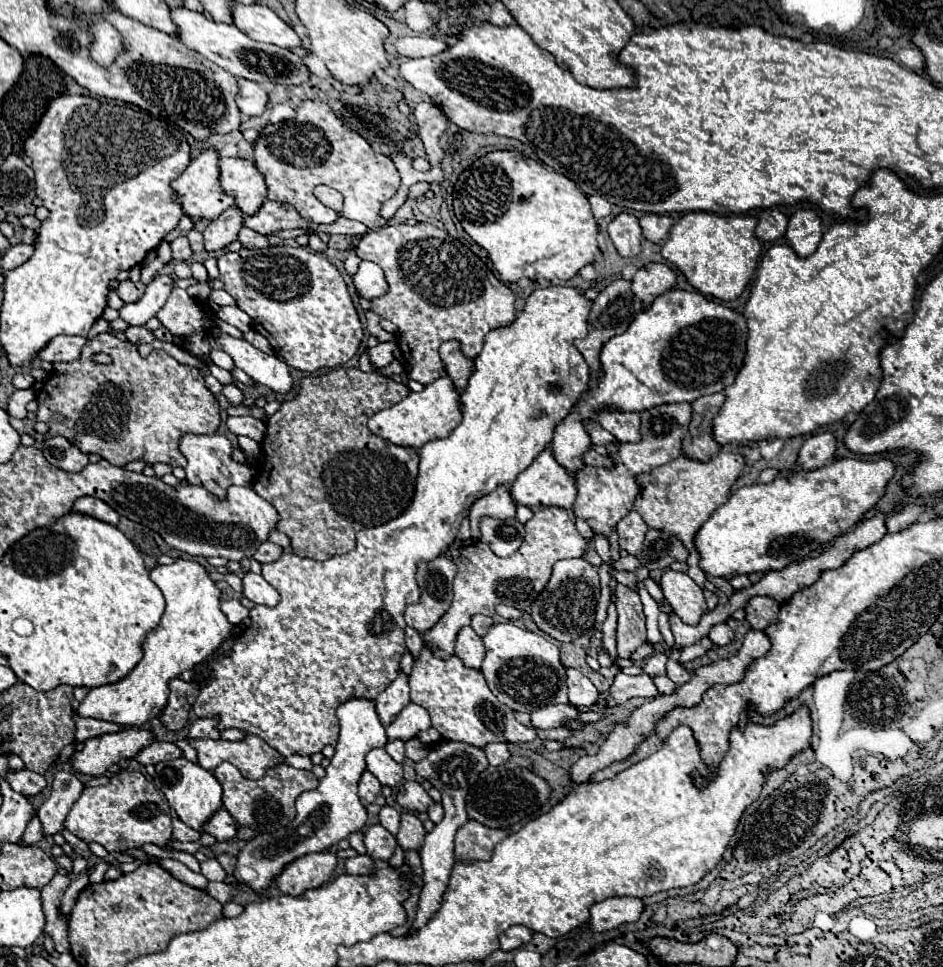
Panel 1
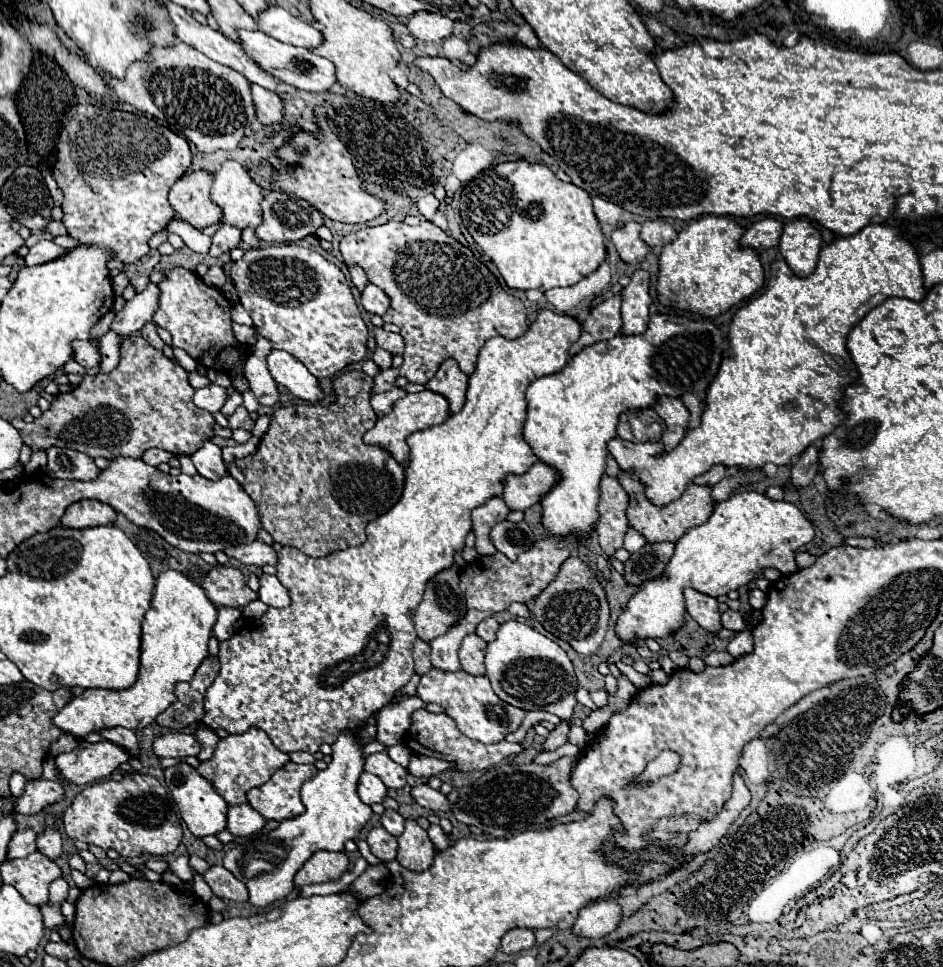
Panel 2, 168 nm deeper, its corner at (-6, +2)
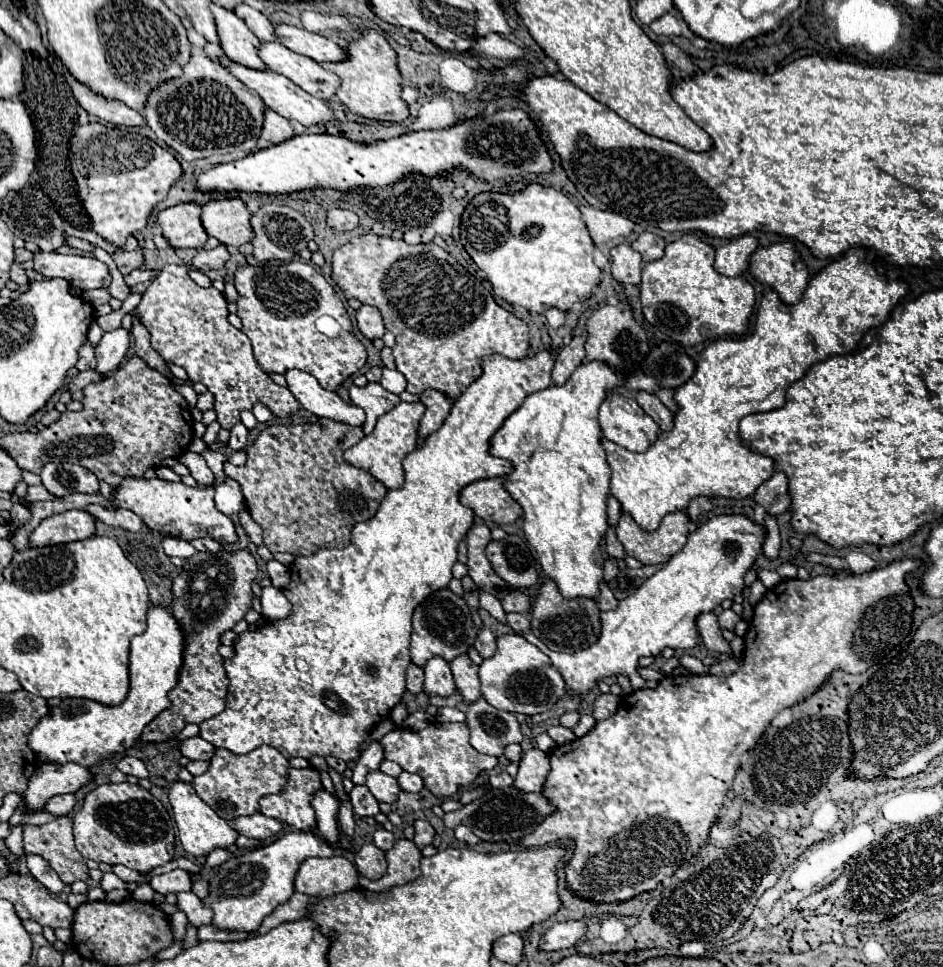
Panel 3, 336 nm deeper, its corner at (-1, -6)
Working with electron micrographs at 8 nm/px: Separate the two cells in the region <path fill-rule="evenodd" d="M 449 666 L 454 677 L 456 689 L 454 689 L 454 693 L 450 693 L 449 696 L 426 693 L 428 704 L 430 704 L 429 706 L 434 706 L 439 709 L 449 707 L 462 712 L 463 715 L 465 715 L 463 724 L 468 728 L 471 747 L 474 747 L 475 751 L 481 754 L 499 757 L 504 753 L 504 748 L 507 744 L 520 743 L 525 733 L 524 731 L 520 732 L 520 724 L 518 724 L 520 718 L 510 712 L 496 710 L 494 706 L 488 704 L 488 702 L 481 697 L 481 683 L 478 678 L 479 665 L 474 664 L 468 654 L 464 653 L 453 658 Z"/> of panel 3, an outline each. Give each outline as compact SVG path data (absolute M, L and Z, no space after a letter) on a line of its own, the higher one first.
M467 653L456 656L449 663L454 677L455 686L460 690L466 703L472 703L481 697L481 687L478 674L479 665L470 660Z
M454 689L454 693L450 693L449 696L440 696L434 693L426 693L426 696L428 704L430 704L429 706L434 706L439 709L449 707L451 709L457 709L465 715L463 724L468 728L471 747L474 747L475 751L481 754L497 757L502 756L507 744L520 743L523 739L525 732L520 732L520 724L518 724L520 718L510 712L496 710L496 708L488 704L483 697L478 698L478 700L472 703L466 703L460 690L457 689Z

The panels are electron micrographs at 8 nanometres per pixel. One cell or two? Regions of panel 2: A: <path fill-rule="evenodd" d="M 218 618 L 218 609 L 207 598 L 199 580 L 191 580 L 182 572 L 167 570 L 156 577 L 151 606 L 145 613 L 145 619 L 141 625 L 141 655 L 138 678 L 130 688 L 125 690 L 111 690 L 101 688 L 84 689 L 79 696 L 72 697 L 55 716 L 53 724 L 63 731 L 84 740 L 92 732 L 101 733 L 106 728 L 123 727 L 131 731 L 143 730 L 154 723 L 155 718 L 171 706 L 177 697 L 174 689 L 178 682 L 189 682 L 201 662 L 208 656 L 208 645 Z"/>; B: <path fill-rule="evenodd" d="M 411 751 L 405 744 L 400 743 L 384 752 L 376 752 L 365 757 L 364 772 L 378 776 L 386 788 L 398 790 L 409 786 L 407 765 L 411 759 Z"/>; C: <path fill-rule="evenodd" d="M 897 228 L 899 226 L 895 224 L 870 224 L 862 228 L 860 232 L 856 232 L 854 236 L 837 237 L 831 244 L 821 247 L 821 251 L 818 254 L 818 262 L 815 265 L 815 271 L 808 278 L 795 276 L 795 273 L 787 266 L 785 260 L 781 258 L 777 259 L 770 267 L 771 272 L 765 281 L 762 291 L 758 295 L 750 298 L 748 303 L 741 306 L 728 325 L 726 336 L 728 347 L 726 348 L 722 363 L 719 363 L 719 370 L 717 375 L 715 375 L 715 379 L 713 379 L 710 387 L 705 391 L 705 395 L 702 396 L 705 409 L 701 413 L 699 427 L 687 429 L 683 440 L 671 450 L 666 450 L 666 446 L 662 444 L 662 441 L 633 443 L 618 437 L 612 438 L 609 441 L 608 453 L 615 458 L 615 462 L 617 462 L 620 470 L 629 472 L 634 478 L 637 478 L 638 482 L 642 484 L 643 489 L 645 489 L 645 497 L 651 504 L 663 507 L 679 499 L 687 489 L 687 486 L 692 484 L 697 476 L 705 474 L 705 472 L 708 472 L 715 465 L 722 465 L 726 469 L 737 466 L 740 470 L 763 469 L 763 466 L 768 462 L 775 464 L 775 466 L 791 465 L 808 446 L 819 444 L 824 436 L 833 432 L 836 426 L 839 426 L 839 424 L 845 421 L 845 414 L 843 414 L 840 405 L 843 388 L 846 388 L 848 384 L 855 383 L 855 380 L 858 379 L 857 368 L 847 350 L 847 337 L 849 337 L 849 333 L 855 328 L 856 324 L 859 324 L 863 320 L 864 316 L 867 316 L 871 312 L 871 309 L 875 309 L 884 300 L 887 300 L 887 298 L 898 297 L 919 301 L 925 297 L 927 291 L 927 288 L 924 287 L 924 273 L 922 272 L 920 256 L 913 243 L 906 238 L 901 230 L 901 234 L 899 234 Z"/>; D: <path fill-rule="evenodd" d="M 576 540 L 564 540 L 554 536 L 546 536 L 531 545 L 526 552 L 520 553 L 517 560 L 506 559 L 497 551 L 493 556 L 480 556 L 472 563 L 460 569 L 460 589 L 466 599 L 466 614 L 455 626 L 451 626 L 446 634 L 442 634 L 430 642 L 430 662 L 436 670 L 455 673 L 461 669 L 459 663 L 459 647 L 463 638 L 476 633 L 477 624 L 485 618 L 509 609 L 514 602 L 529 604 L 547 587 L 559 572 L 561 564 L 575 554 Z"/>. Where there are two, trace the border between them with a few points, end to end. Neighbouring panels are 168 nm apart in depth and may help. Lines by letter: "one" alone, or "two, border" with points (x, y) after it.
A: one
B: two, border (386, 751), (394, 761), (405, 768)
C: one
D: one

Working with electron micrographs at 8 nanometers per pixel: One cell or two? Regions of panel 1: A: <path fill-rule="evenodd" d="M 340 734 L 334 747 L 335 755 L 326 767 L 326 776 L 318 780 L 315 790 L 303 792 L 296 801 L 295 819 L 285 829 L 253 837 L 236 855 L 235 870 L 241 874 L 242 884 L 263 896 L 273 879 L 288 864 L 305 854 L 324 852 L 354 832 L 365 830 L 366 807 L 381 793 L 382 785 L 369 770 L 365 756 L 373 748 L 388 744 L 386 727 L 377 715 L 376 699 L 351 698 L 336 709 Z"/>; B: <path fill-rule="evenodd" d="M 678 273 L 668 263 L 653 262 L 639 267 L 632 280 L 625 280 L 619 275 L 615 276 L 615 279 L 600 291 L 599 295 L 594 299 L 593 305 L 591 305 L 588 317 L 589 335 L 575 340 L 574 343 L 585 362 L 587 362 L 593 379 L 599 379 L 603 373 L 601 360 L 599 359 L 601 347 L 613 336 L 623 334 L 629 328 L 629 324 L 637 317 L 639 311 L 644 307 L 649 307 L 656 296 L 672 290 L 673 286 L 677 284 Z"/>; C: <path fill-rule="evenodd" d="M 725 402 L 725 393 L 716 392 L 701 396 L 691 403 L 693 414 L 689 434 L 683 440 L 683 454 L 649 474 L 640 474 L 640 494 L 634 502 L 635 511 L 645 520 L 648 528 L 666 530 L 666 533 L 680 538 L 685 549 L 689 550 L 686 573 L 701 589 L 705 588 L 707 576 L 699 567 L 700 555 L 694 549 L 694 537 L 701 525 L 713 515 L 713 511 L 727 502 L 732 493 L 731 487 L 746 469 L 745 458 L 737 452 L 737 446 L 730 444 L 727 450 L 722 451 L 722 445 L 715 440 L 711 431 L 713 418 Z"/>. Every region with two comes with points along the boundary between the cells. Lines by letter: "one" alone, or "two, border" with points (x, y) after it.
A: two, border (366, 770), (358, 779), (357, 784), (357, 795), (365, 808)
B: two, border (632, 280), (632, 291), (643, 307)
C: two, border (721, 451), (704, 459), (682, 454)

